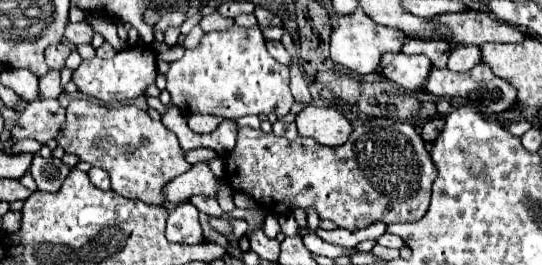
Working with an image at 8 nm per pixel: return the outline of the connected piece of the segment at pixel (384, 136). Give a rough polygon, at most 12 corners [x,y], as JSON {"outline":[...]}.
{"outline":[[407,122],[341,146],[241,128],[229,186],[349,232],[417,222],[437,168]]}

